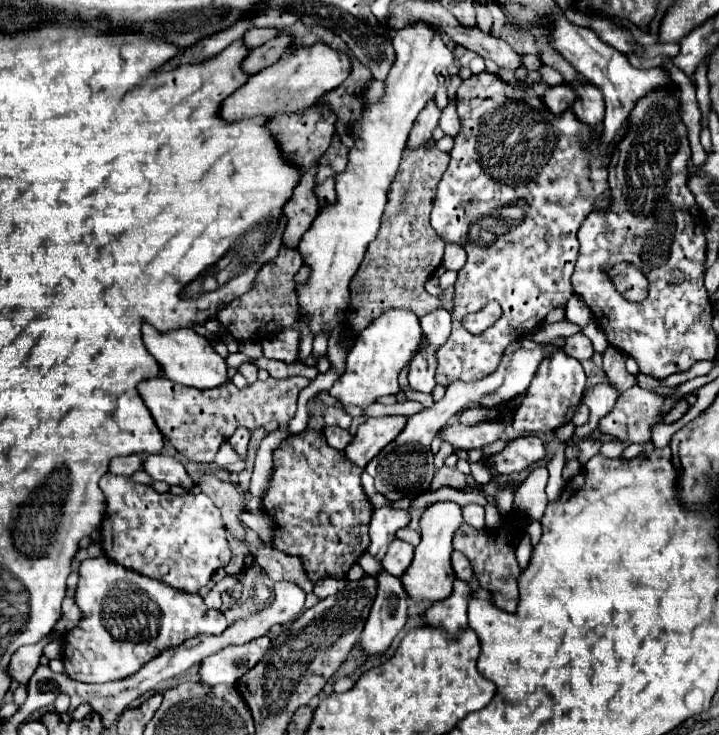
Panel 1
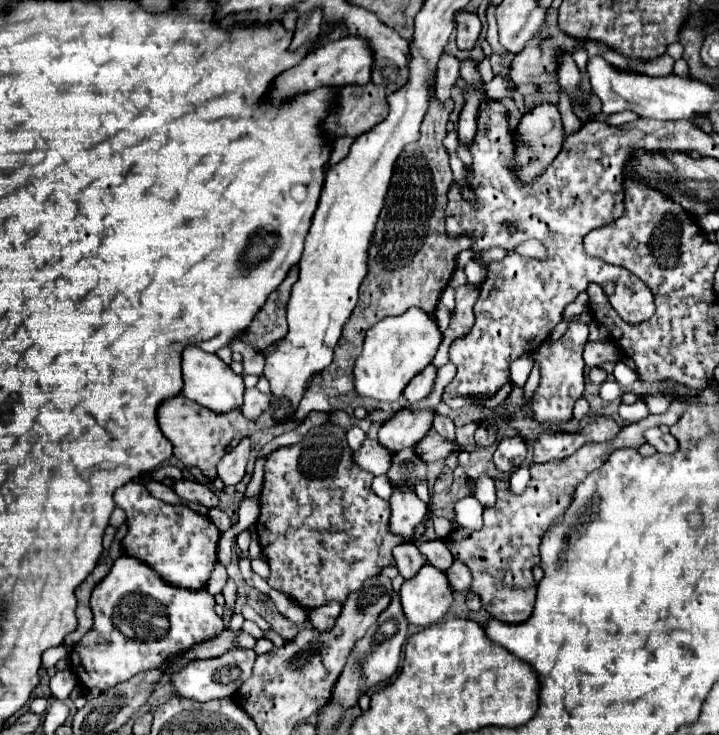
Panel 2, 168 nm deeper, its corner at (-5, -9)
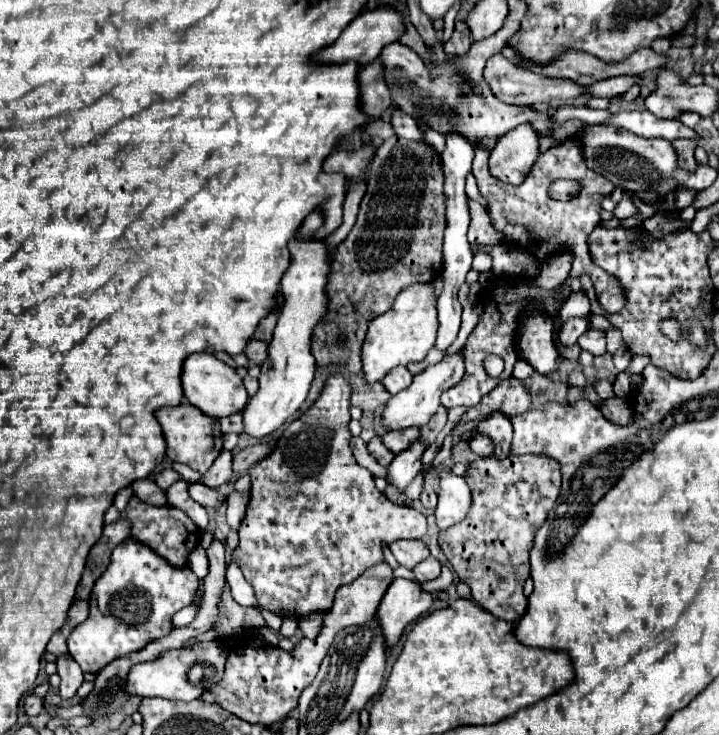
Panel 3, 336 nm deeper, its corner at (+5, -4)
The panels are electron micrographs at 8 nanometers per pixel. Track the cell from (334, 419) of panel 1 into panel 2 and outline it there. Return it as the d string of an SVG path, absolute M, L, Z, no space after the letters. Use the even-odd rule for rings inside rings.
M350 426L348 432L346 432L346 438L348 438L350 448L354 450L354 448L358 448L358 444L362 444L362 440L364 440L364 432L362 432L358 426Z

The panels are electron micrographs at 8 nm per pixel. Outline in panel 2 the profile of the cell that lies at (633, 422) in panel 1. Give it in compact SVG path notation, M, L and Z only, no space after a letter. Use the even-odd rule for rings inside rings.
M636 400L634 404L626 406L626 404L620 404L620 418L624 424L634 424L634 422L640 422L642 418L646 418L650 412L648 412L648 406L642 402L642 400Z

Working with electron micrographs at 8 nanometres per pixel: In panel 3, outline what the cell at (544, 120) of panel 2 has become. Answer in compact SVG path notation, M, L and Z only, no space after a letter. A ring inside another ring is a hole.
M528 125L512 129L500 137L490 153L490 175L504 183L520 185L538 159L538 135ZM526 139L528 143L522 143Z

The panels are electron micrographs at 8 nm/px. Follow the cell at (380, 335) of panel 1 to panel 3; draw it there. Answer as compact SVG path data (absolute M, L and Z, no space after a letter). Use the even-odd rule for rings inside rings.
M416 283L398 293L394 305L384 315L370 321L366 341L362 345L362 371L368 383L378 383L392 367L422 361L434 347L438 331L436 289L434 283Z

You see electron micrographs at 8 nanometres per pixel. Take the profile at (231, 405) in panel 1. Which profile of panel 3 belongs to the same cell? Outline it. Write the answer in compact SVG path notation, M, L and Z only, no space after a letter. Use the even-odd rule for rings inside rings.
M178 405L178 407L162 407L156 411L156 417L162 425L166 443L168 443L168 457L178 463L186 463L198 473L206 473L216 455L222 451L222 433L220 433L220 421L218 419L208 419L202 415L200 409L192 405Z

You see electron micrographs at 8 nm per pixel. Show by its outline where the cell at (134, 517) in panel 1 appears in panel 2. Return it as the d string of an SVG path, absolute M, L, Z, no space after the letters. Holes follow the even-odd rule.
M130 482L124 484L122 488L118 488L118 492L114 492L114 502L118 508L122 508L126 512L126 524L128 524L128 532L122 540L122 550L126 556L138 558L140 562L144 562L146 566L150 566L154 572L160 574L160 578L172 586L178 588L190 588L190 590L202 590L212 574L212 570L216 568L216 546L220 540L220 530L214 526L214 522L208 516L202 516L198 512L194 512L188 506L182 504L166 504L158 498L154 498L146 486L142 482Z

